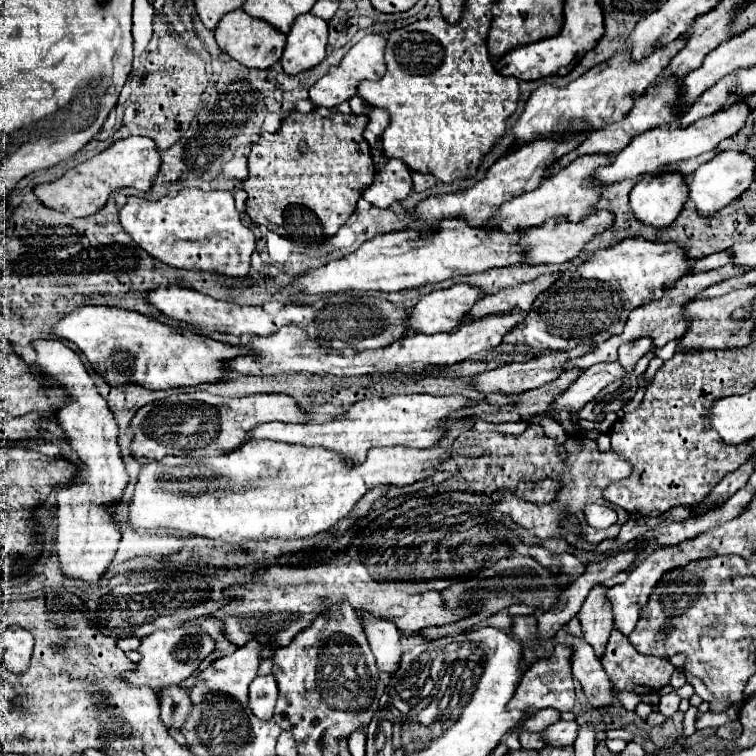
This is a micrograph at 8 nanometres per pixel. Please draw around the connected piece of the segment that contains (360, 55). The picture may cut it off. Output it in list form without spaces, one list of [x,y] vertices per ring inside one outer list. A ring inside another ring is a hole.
[[[364,35],[356,45],[350,47],[350,51],[342,57],[342,61],[338,65],[334,65],[322,79],[318,79],[316,85],[310,87],[310,101],[316,107],[326,107],[332,109],[338,103],[350,99],[356,95],[356,85],[362,79],[380,79],[380,75],[384,75],[384,45],[386,39],[382,35]]]

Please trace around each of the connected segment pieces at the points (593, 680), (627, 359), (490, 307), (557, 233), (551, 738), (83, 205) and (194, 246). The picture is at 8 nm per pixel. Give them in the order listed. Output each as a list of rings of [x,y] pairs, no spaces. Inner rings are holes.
[[[566,627],[558,629],[558,633],[554,635],[554,641],[562,643],[562,645],[570,645],[572,675],[582,683],[582,689],[584,689],[590,705],[602,707],[602,705],[614,703],[612,685],[608,683],[608,675],[604,673],[600,659],[592,651],[592,645],[584,643],[584,637],[568,633]]]
[[[642,337],[642,339],[638,339],[638,341],[634,341],[634,343],[628,343],[628,345],[622,345],[620,347],[620,357],[618,357],[618,361],[622,363],[622,367],[624,367],[624,379],[620,379],[620,387],[618,389],[626,389],[626,387],[630,387],[630,375],[632,375],[632,371],[634,371],[634,367],[636,367],[636,363],[640,361],[640,357],[642,355],[646,355],[648,351],[652,351],[652,339],[648,339],[648,337]]]
[[[558,273],[556,275],[542,275],[542,277],[536,277],[530,283],[522,283],[518,287],[504,289],[504,291],[494,293],[494,295],[486,295],[486,297],[482,297],[474,303],[474,307],[464,317],[464,321],[476,321],[480,317],[496,315],[496,313],[504,313],[504,311],[512,311],[512,309],[528,311],[532,307],[534,299],[542,291],[546,291],[558,277],[560,277]]]
[[[594,211],[588,217],[580,219],[578,223],[566,219],[550,219],[542,227],[530,227],[520,231],[520,249],[524,253],[524,265],[544,265],[544,263],[566,263],[574,259],[582,251],[582,243],[590,241],[594,235],[602,233],[612,223],[612,213],[608,211]]]
[[[558,721],[558,723],[554,723],[542,731],[542,739],[548,747],[564,747],[564,745],[574,743],[576,731],[578,731],[578,723]]]
[[[126,137],[114,141],[108,149],[100,151],[92,159],[68,169],[60,179],[36,185],[34,195],[54,211],[70,213],[74,217],[88,217],[102,209],[108,195],[118,187],[136,187],[148,191],[158,169],[160,157],[156,155],[156,143],[148,137]]]
[[[190,187],[178,191],[174,197],[166,195],[156,201],[128,197],[126,205],[120,209],[120,223],[146,253],[166,265],[214,271],[232,277],[244,277],[250,271],[250,255],[256,247],[254,233],[242,225],[232,191],[202,191]]]

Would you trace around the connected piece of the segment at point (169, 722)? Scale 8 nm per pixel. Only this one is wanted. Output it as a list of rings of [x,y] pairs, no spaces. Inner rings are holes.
[[[172,685],[172,687],[162,687],[156,693],[160,695],[160,709],[162,709],[160,719],[162,719],[162,723],[166,727],[180,729],[186,715],[190,713],[190,701],[188,701],[186,689],[182,689],[180,685]]]

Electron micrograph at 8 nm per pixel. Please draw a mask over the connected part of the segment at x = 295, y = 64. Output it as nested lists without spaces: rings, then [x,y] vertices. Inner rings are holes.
[[[312,13],[298,15],[282,53],[282,69],[288,75],[296,75],[300,71],[312,69],[326,57],[328,43],[328,23]]]

